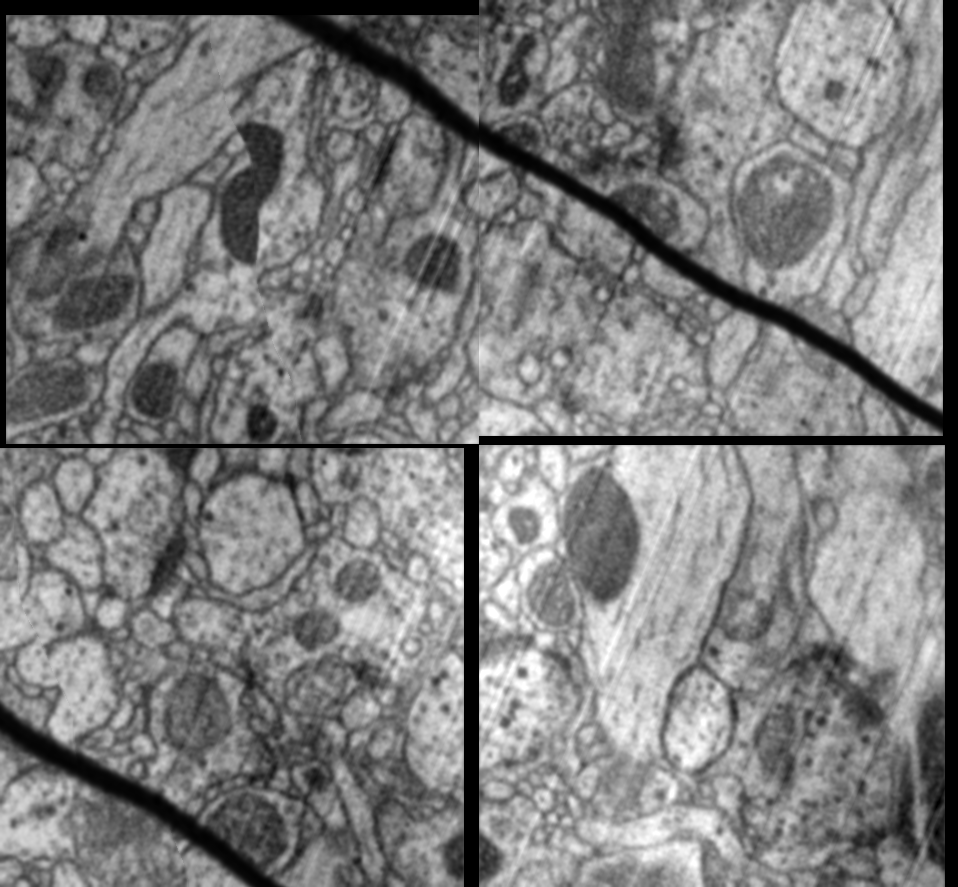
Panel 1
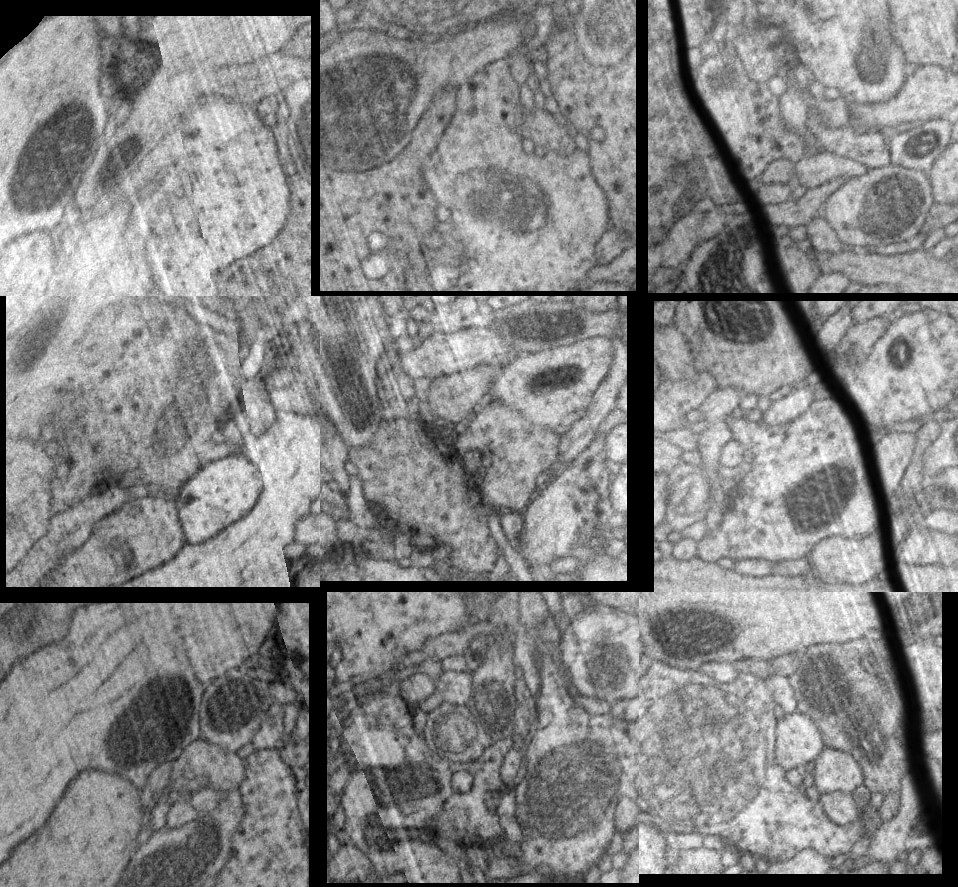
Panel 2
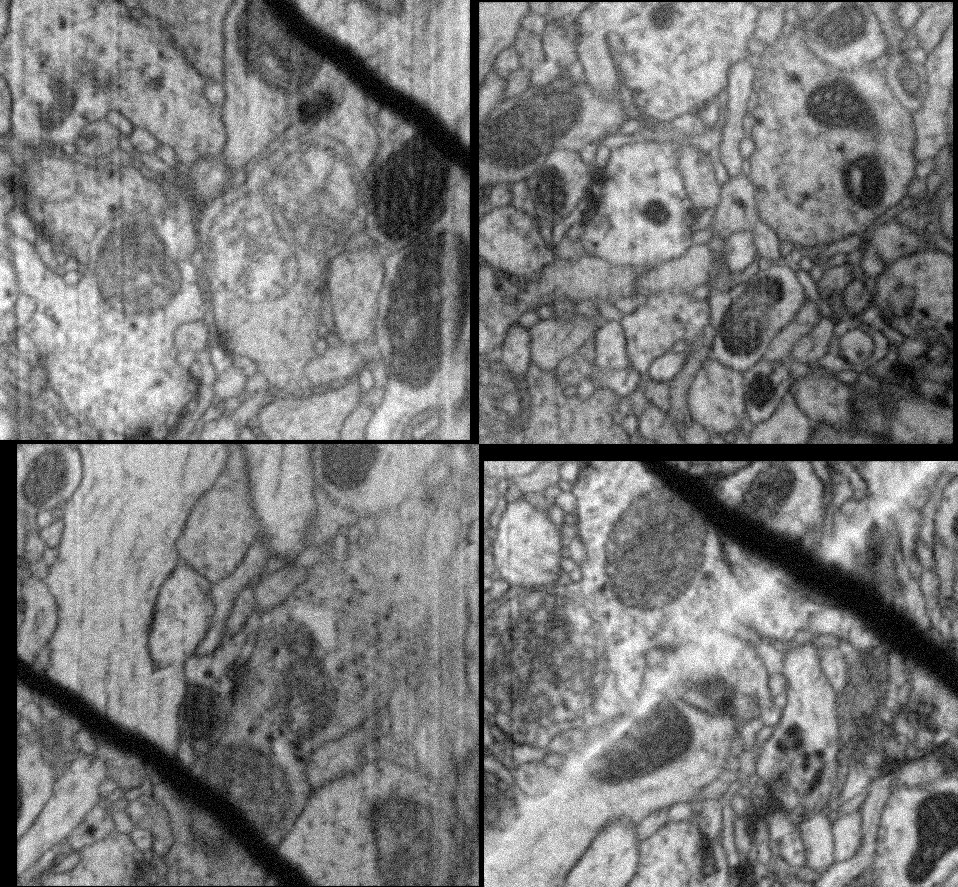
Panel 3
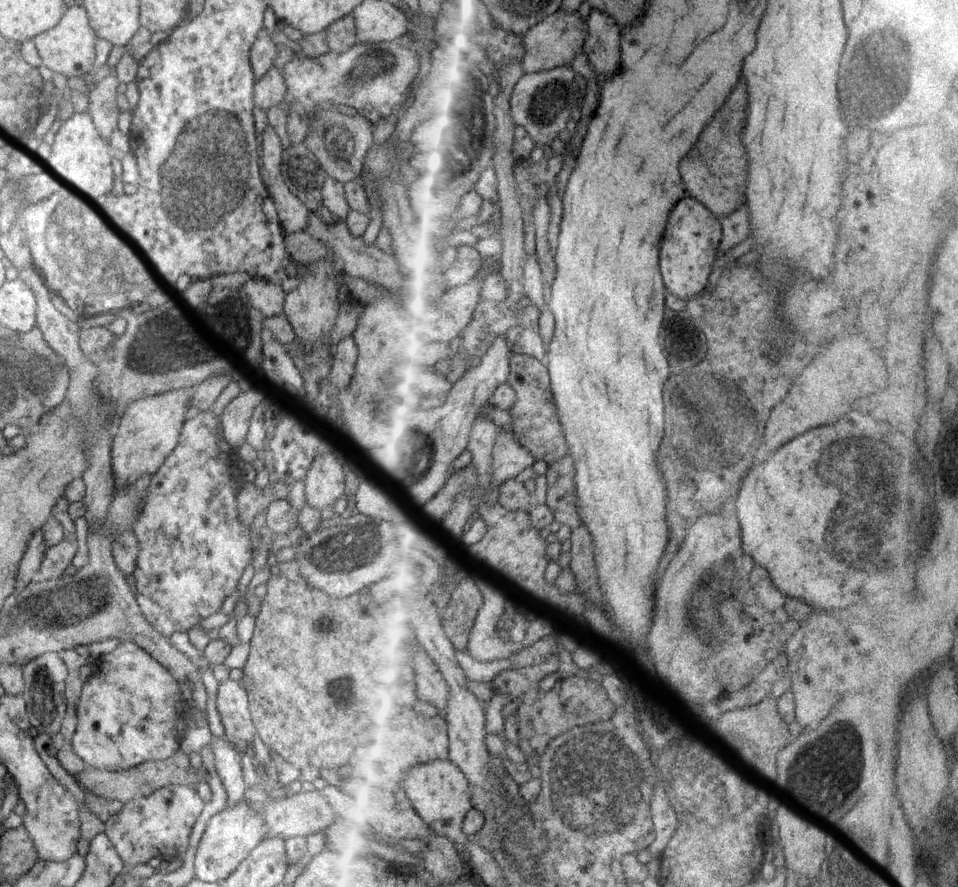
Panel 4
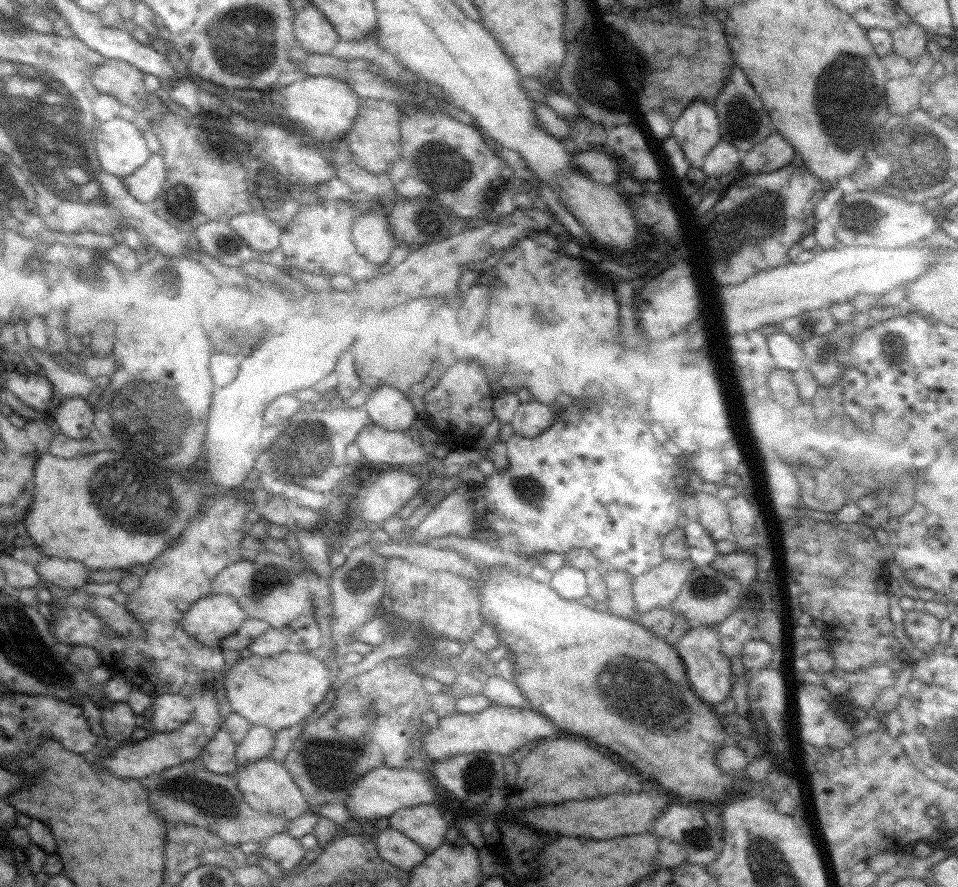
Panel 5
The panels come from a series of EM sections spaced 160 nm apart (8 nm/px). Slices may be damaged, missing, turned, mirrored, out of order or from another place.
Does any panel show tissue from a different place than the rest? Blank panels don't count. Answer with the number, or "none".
5

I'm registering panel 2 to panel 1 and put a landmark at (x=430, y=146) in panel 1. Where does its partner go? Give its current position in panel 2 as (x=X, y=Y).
(x=662, y=401)

